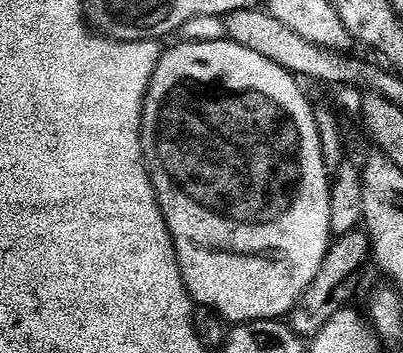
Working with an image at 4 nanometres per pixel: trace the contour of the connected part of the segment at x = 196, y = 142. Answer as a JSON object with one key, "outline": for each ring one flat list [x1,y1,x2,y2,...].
{"outline":[[227,37,218,41,210,41,209,43,180,41,177,47,172,47,169,51,167,48,160,56,160,64,156,66,156,76,152,79,151,90,153,96,164,95,164,100,160,103,160,112,156,115,156,159,160,162,161,169,172,178,165,181,164,187,168,190,169,197,176,199,176,203,165,202,163,204,164,220,168,223,172,239,176,242,176,255,180,258,180,272,184,275,184,283,188,287,188,294,192,296,193,300,201,308,208,309,208,299,216,299,216,273,218,273,218,269,238,269,238,279,242,279,242,287,280,287,280,289,284,289,286,309,289,313,292,313,297,310,298,301,303,300,304,295,310,289,314,277,318,277,318,269,322,269,322,261,326,257,328,248,334,239,332,229,332,183,330,182,330,169,324,163,324,154,322,153,320,138,318,137,318,125,316,124,316,113,313,104,308,104,308,99,304,96,303,89,296,83,299,83,297,76,293,75,291,71,274,65,274,61,266,61,266,57,262,57,259,53,254,53,251,49,246,49,242,45,233,43]]}

